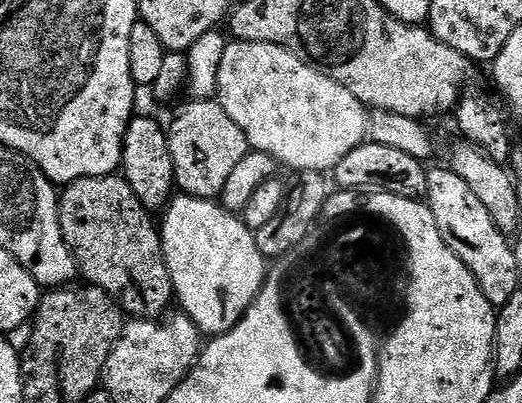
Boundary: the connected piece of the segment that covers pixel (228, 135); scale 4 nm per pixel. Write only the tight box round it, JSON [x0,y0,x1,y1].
[169,100,251,199]

